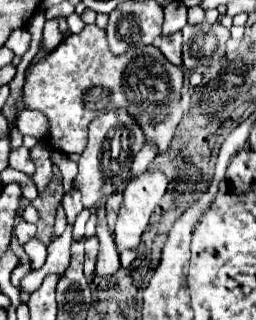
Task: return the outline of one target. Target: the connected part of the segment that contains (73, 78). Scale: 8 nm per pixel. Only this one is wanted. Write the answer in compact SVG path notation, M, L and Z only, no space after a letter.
M85 25L81 33L65 37L47 59L29 67L25 77L25 105L49 119L49 147L67 155L83 153L87 127L95 117L119 109L137 121L145 133L145 143L155 145L157 153L165 153L183 117L183 79L183 71L169 65L157 47L145 45L123 55L113 55L105 43L105 31L97 25Z

